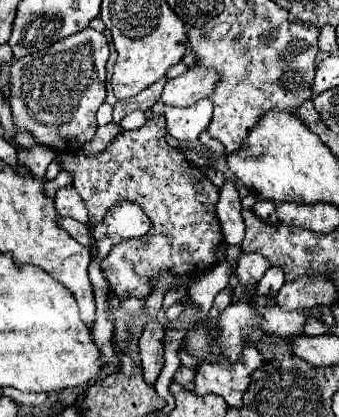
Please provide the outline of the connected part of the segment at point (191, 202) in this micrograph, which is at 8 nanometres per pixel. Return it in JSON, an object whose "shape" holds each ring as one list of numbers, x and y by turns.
{"shape":[[153,117,137,131,123,131,103,153,99,153,95,157,89,157,83,151,81,153,79,151,77,153,59,153,63,169,73,173,73,187,85,201,88,222,91,226,101,223,107,211,117,201,123,201,123,199,139,203,151,219,151,231,145,237,131,239,127,243,113,247,113,251,101,261,101,269,119,299,145,297,151,291,151,277,159,275,161,271,173,271,179,275,197,277,203,271,209,271,213,265,217,265,219,261,225,259,225,255,221,259,215,257,215,251,223,243,221,227,219,227,219,221,215,215,215,203,219,197,219,189,215,185,211,185,209,179,205,177,205,173,197,165,189,163,183,153,179,153,177,149,173,149,165,143,165,133,167,133,165,119]]}

